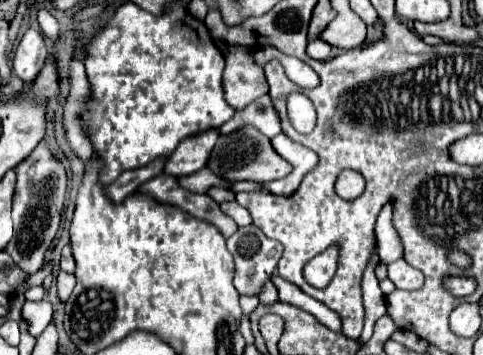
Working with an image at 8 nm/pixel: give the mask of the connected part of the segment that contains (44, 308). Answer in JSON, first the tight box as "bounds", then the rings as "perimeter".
{"bounds":[22,298,54,336],"perimeter":[[[46,298],[41,301],[26,301],[22,307],[22,318],[30,324],[28,332],[32,336],[40,336],[45,328],[50,324],[54,314],[52,302]]]}

